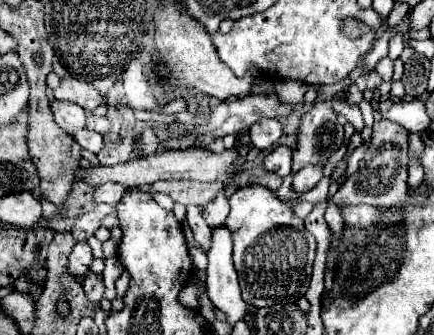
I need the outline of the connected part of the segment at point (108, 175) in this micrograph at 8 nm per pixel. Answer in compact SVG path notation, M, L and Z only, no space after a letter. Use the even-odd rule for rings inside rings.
M203 147L187 149L187 151L163 151L163 155L147 155L147 157L135 157L127 163L103 167L103 165L91 165L87 169L79 167L75 171L75 181L83 181L91 187L103 185L103 183L119 183L123 187L147 187L161 179L199 179L199 181L225 181L233 173L231 161L239 157L237 149L227 149L223 153L213 153Z

